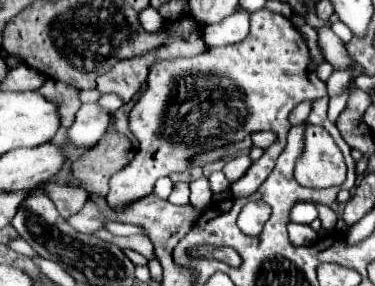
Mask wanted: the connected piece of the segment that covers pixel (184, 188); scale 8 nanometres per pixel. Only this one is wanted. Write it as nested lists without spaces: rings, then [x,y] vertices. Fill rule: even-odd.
[[[176,182],[172,194],[168,196],[170,202],[174,204],[190,204],[190,188],[186,182]]]

